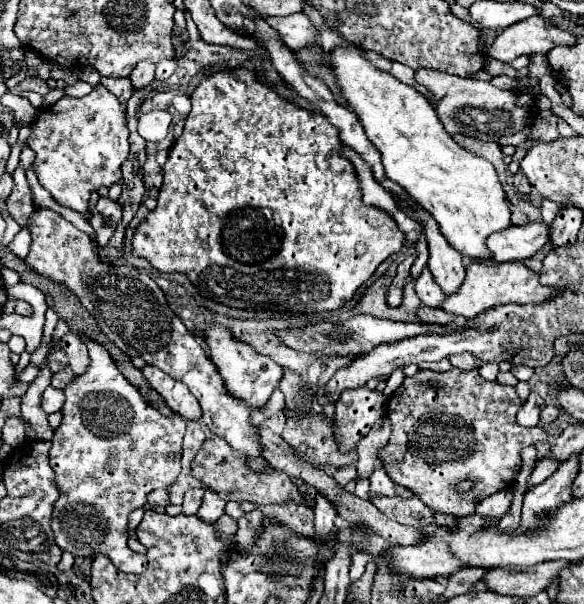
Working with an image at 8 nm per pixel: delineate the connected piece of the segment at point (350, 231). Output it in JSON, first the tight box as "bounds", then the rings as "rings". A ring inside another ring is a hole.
{"bounds":[132,63,404,325],"rings":[[[244,63],[244,65],[240,65],[240,67],[232,69],[232,71],[220,71],[220,73],[212,75],[212,77],[204,79],[204,81],[198,85],[198,89],[192,93],[190,99],[192,99],[192,111],[190,111],[190,115],[186,117],[186,125],[184,125],[182,135],[174,141],[174,145],[172,145],[172,149],[170,149],[168,163],[164,165],[164,183],[162,183],[162,187],[160,187],[158,205],[156,205],[154,211],[148,213],[146,221],[144,221],[144,223],[136,229],[136,233],[134,233],[134,239],[132,239],[132,255],[134,255],[134,257],[142,257],[142,259],[150,261],[152,267],[156,267],[160,273],[184,273],[184,275],[190,279],[190,283],[198,289],[198,293],[200,293],[202,297],[206,297],[206,299],[214,299],[216,303],[222,303],[222,305],[232,307],[232,309],[248,309],[248,311],[254,311],[254,313],[262,313],[262,311],[272,311],[270,305],[266,305],[266,299],[270,299],[270,297],[282,297],[282,295],[284,295],[284,297],[286,297],[286,295],[288,295],[288,297],[294,297],[296,303],[300,303],[300,307],[296,307],[296,309],[302,309],[302,313],[304,313],[302,319],[306,319],[306,321],[302,321],[302,323],[304,323],[304,325],[312,325],[312,311],[316,311],[316,313],[320,313],[320,311],[338,311],[340,307],[344,307],[344,305],[354,297],[356,289],[358,289],[366,279],[372,277],[372,273],[376,271],[376,267],[378,267],[384,259],[388,259],[390,255],[394,255],[394,253],[398,253],[398,251],[402,249],[404,233],[398,229],[398,225],[394,223],[394,219],[392,219],[386,211],[382,211],[382,209],[374,209],[374,207],[366,207],[366,205],[362,203],[362,199],[360,199],[360,187],[358,187],[358,179],[356,179],[354,165],[352,165],[348,159],[344,159],[344,157],[340,155],[340,151],[338,151],[338,147],[340,147],[338,129],[334,129],[334,125],[330,125],[328,119],[326,119],[322,113],[318,113],[318,111],[306,111],[306,109],[296,107],[294,103],[288,103],[288,101],[280,99],[272,89],[268,89],[266,85],[262,85],[262,83],[256,79],[252,63]]]}

